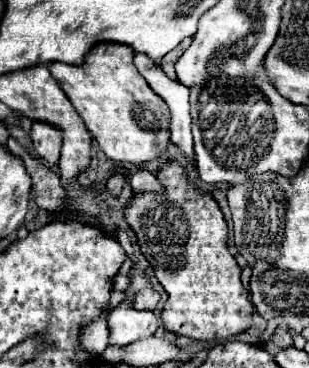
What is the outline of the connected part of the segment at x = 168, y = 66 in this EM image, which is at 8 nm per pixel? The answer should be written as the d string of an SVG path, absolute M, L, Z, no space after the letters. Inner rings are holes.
M191 39L181 41L173 51L169 51L169 55L165 55L165 57L159 61L161 69L163 69L171 79L175 79L175 63L177 63L177 59L183 55L183 51L185 51L189 45L191 45Z

